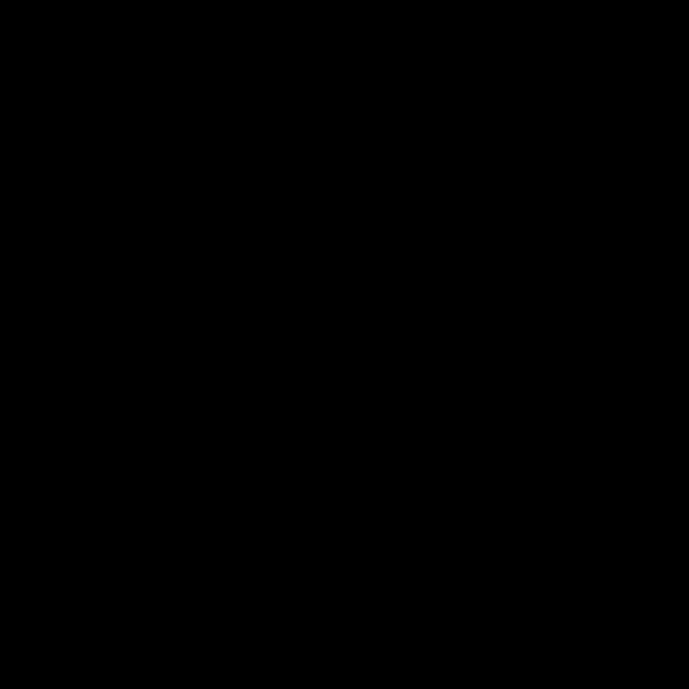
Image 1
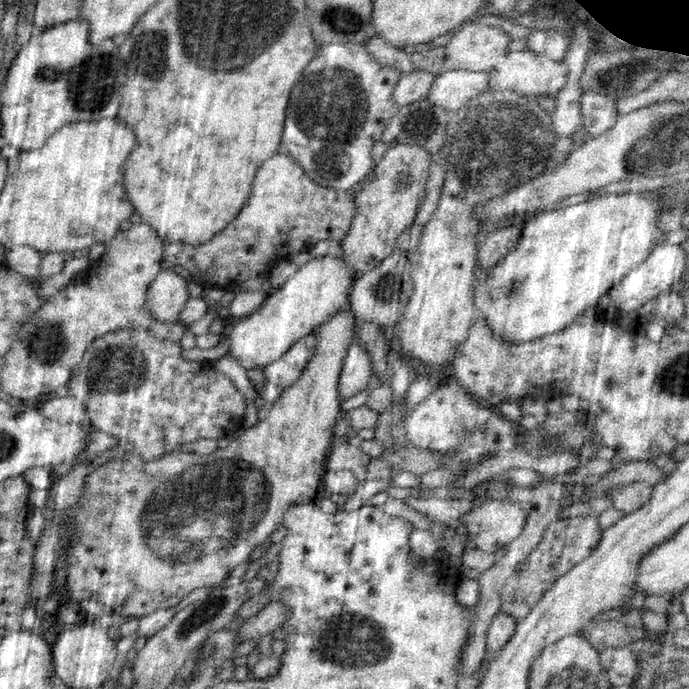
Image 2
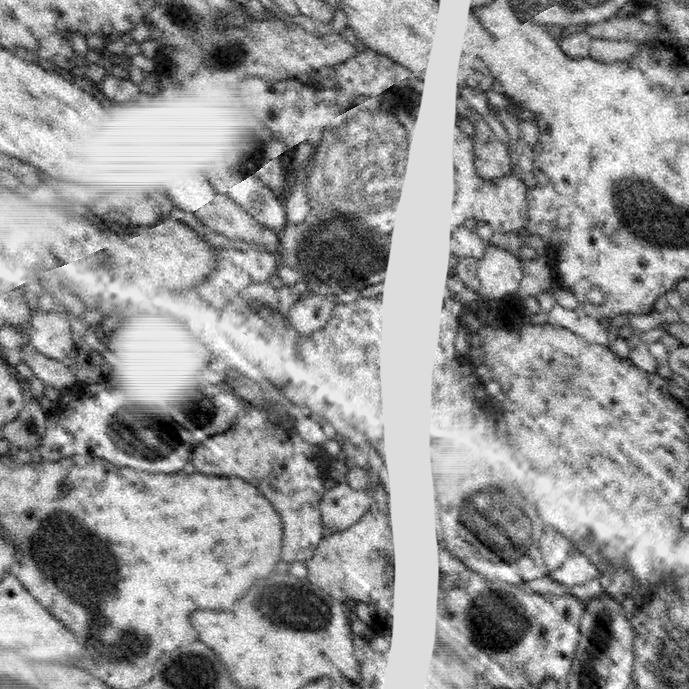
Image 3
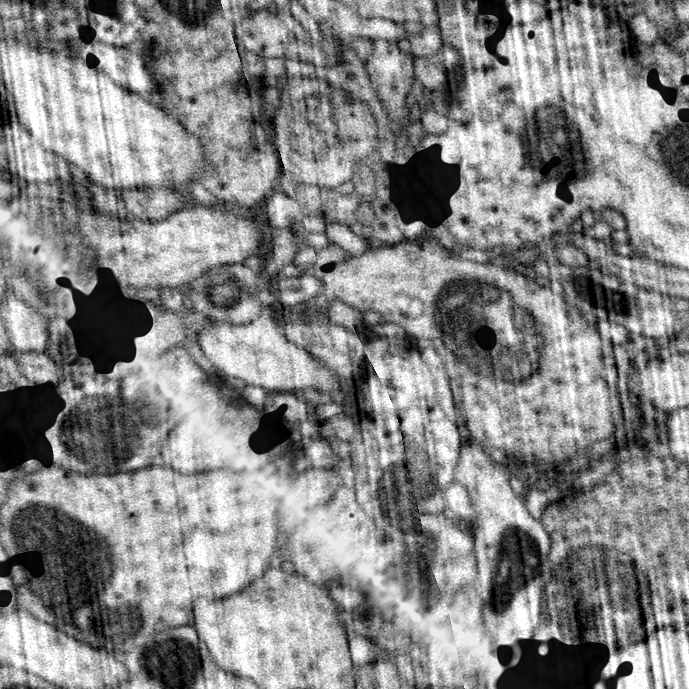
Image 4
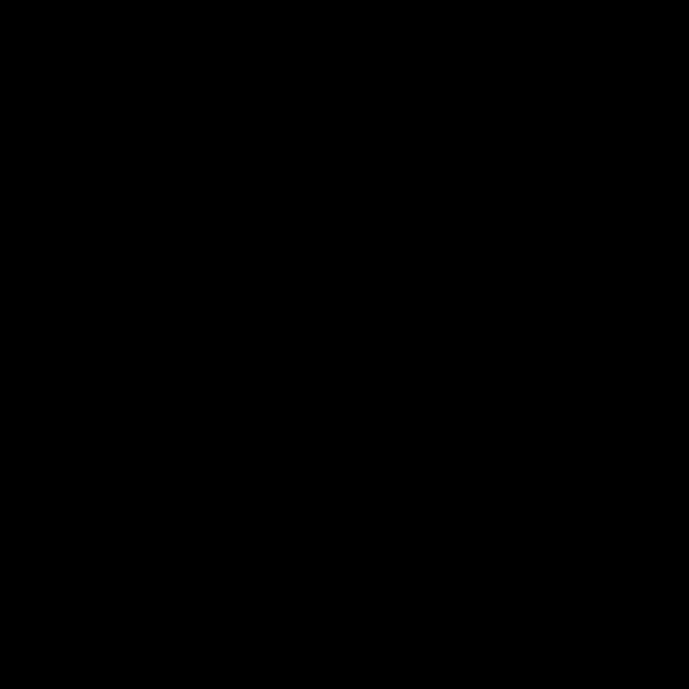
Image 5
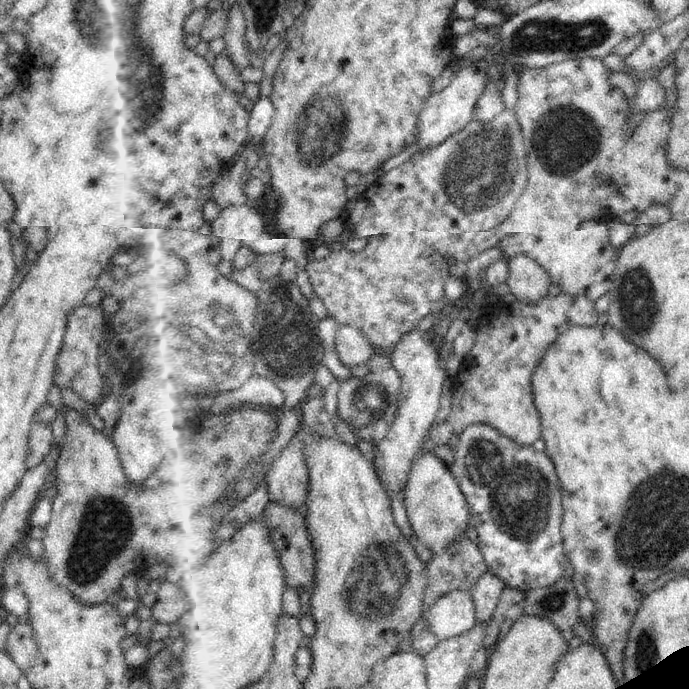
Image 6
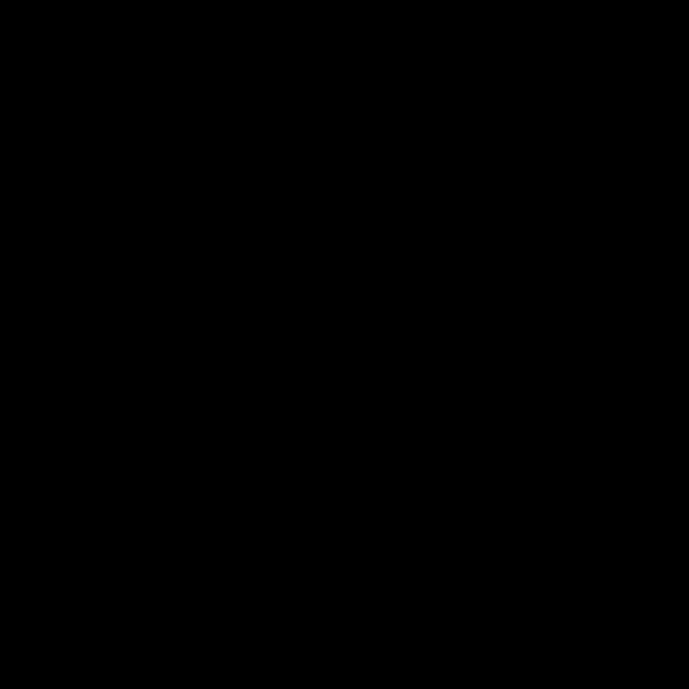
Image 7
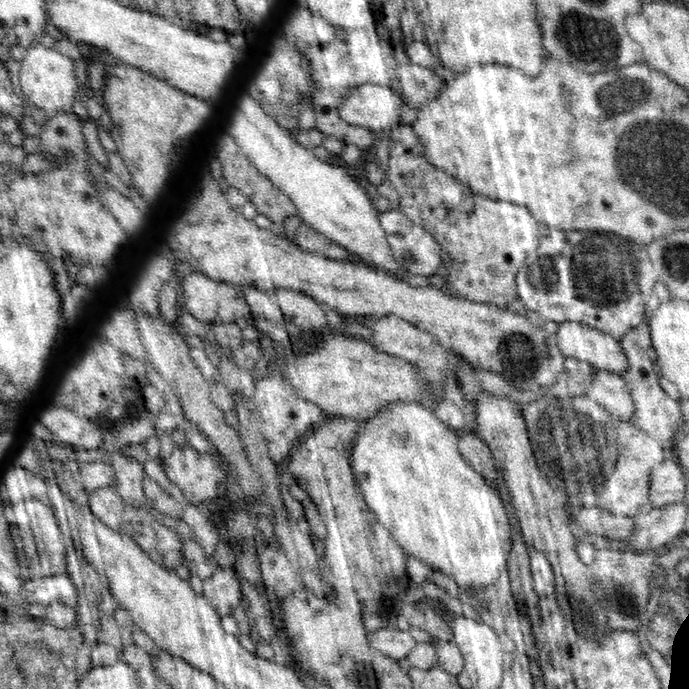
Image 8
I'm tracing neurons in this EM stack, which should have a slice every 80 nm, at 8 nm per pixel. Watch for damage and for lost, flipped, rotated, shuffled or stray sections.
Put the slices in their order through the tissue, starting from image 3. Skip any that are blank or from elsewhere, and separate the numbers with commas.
3, 6, 4, 2, 8

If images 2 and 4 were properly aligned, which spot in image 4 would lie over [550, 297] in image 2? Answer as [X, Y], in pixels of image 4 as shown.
[164, 138]

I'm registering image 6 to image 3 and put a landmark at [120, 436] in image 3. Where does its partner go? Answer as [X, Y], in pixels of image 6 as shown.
[531, 522]

